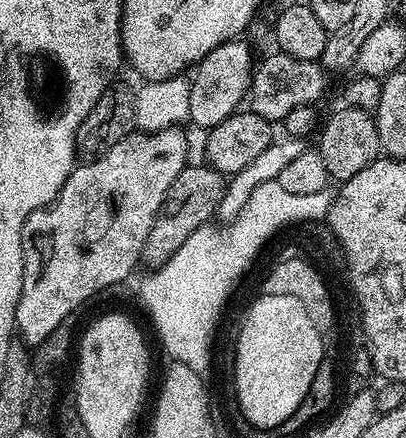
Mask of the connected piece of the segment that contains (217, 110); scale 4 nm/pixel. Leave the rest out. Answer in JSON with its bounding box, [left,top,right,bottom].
[189,38,255,129]

